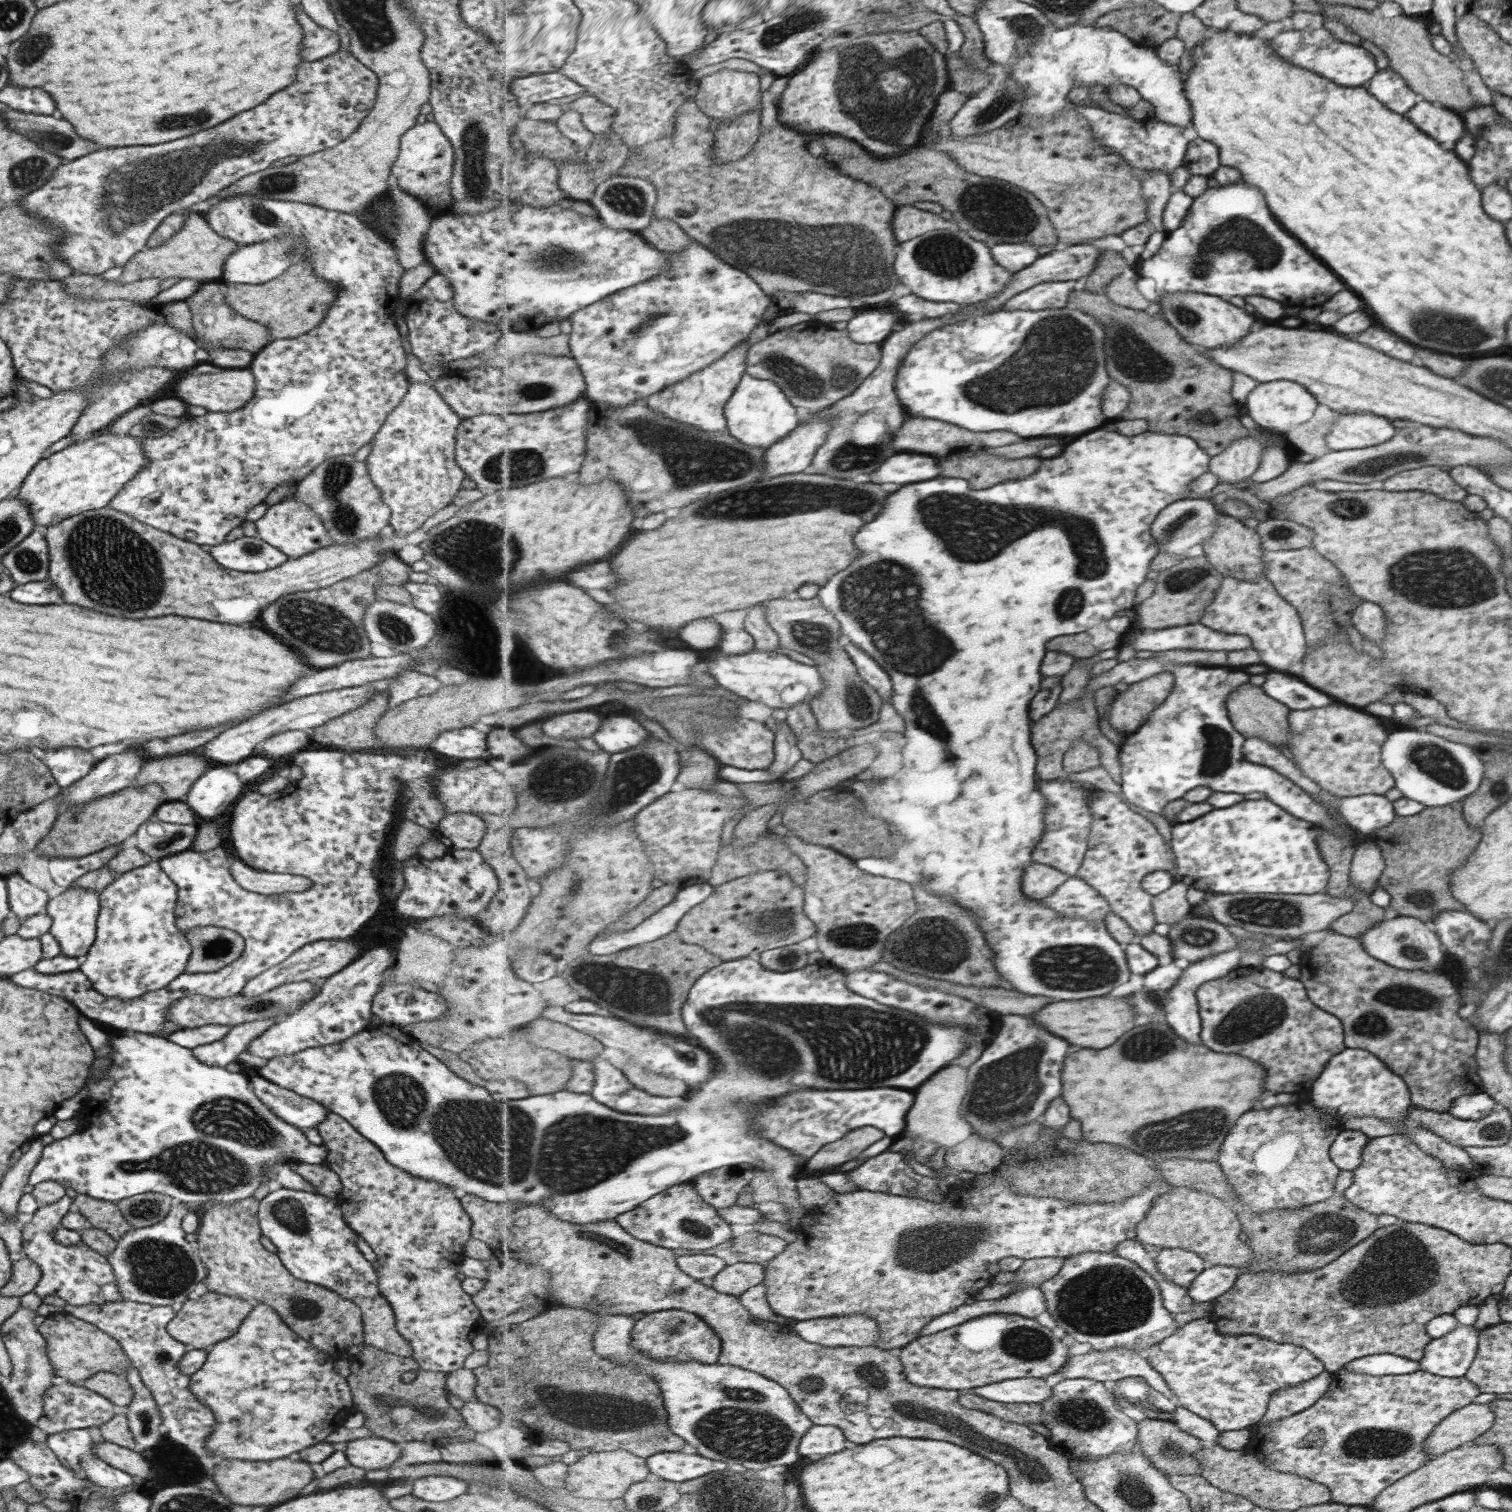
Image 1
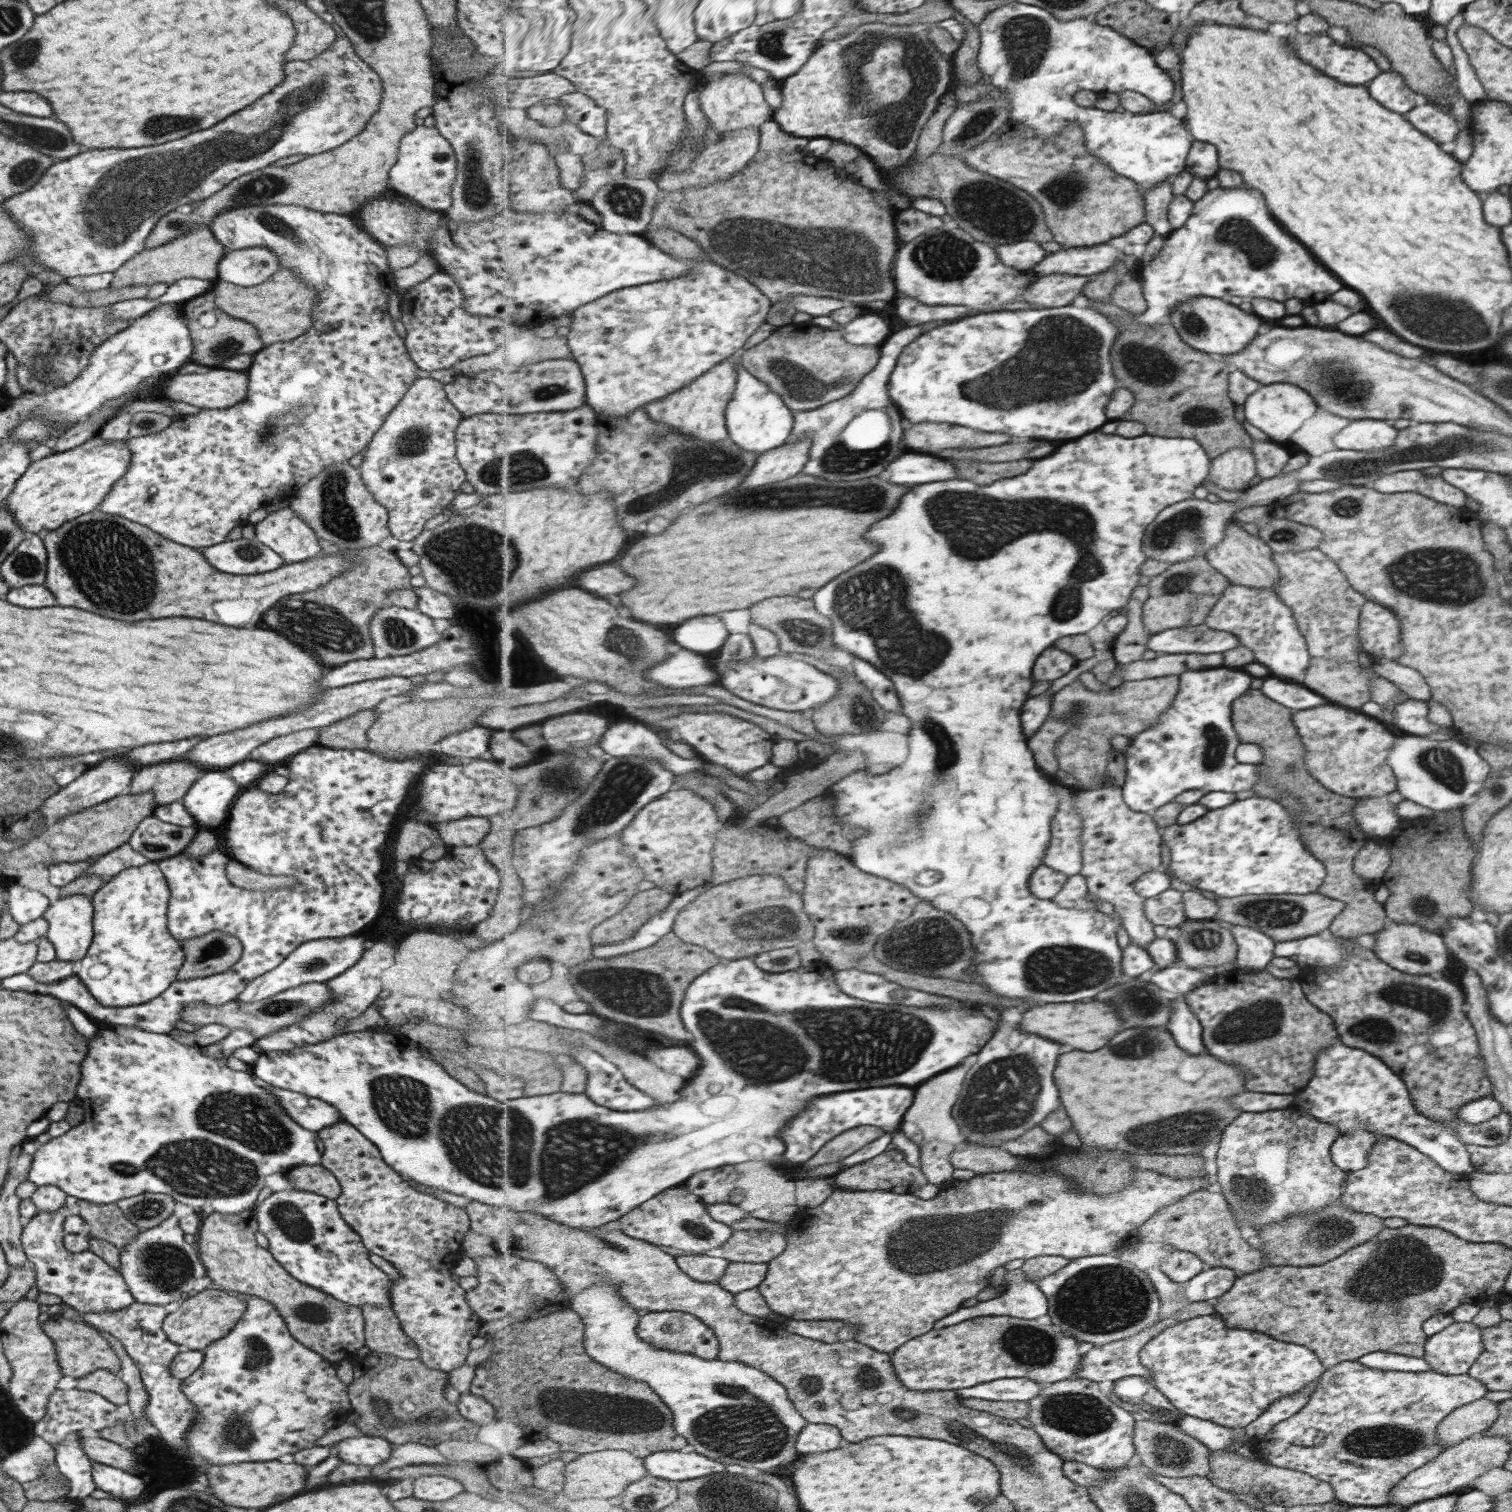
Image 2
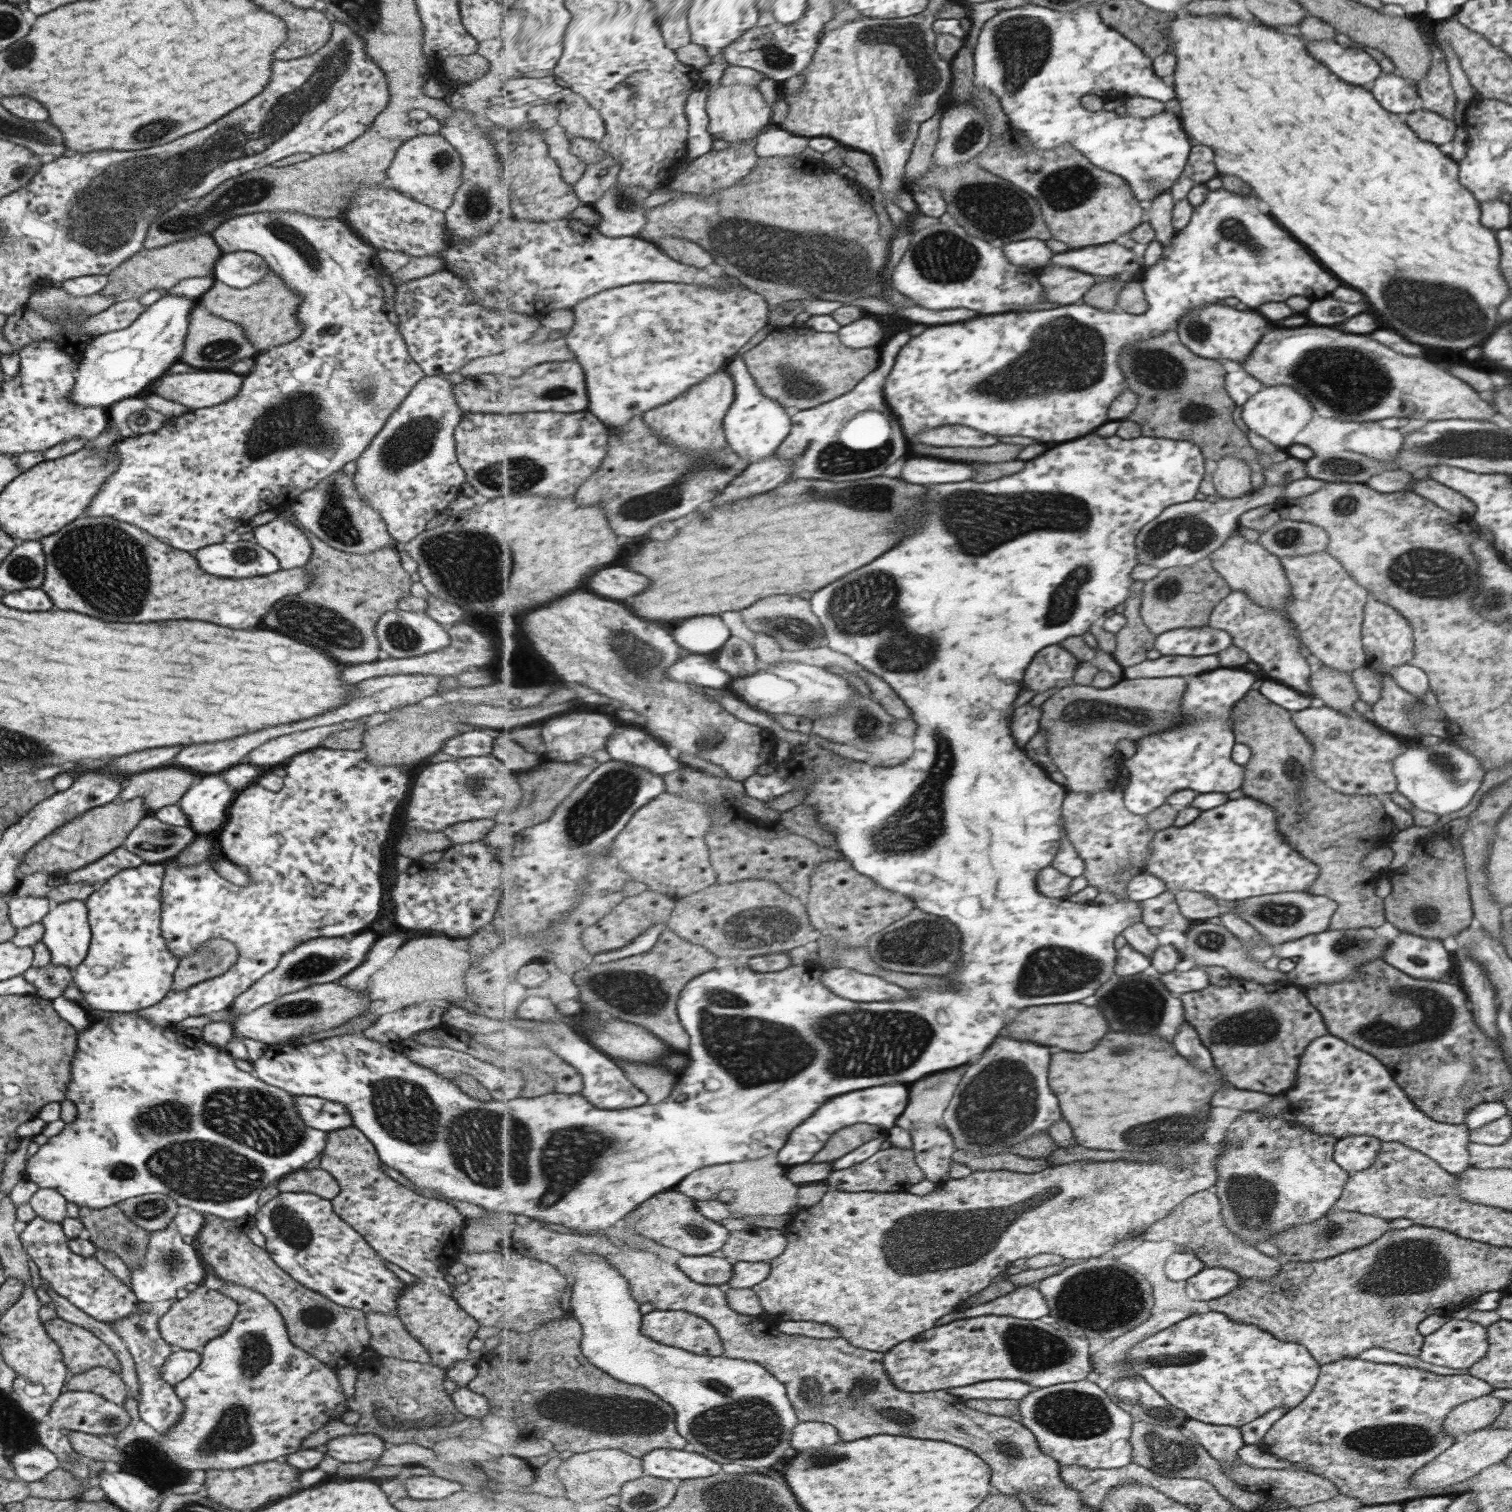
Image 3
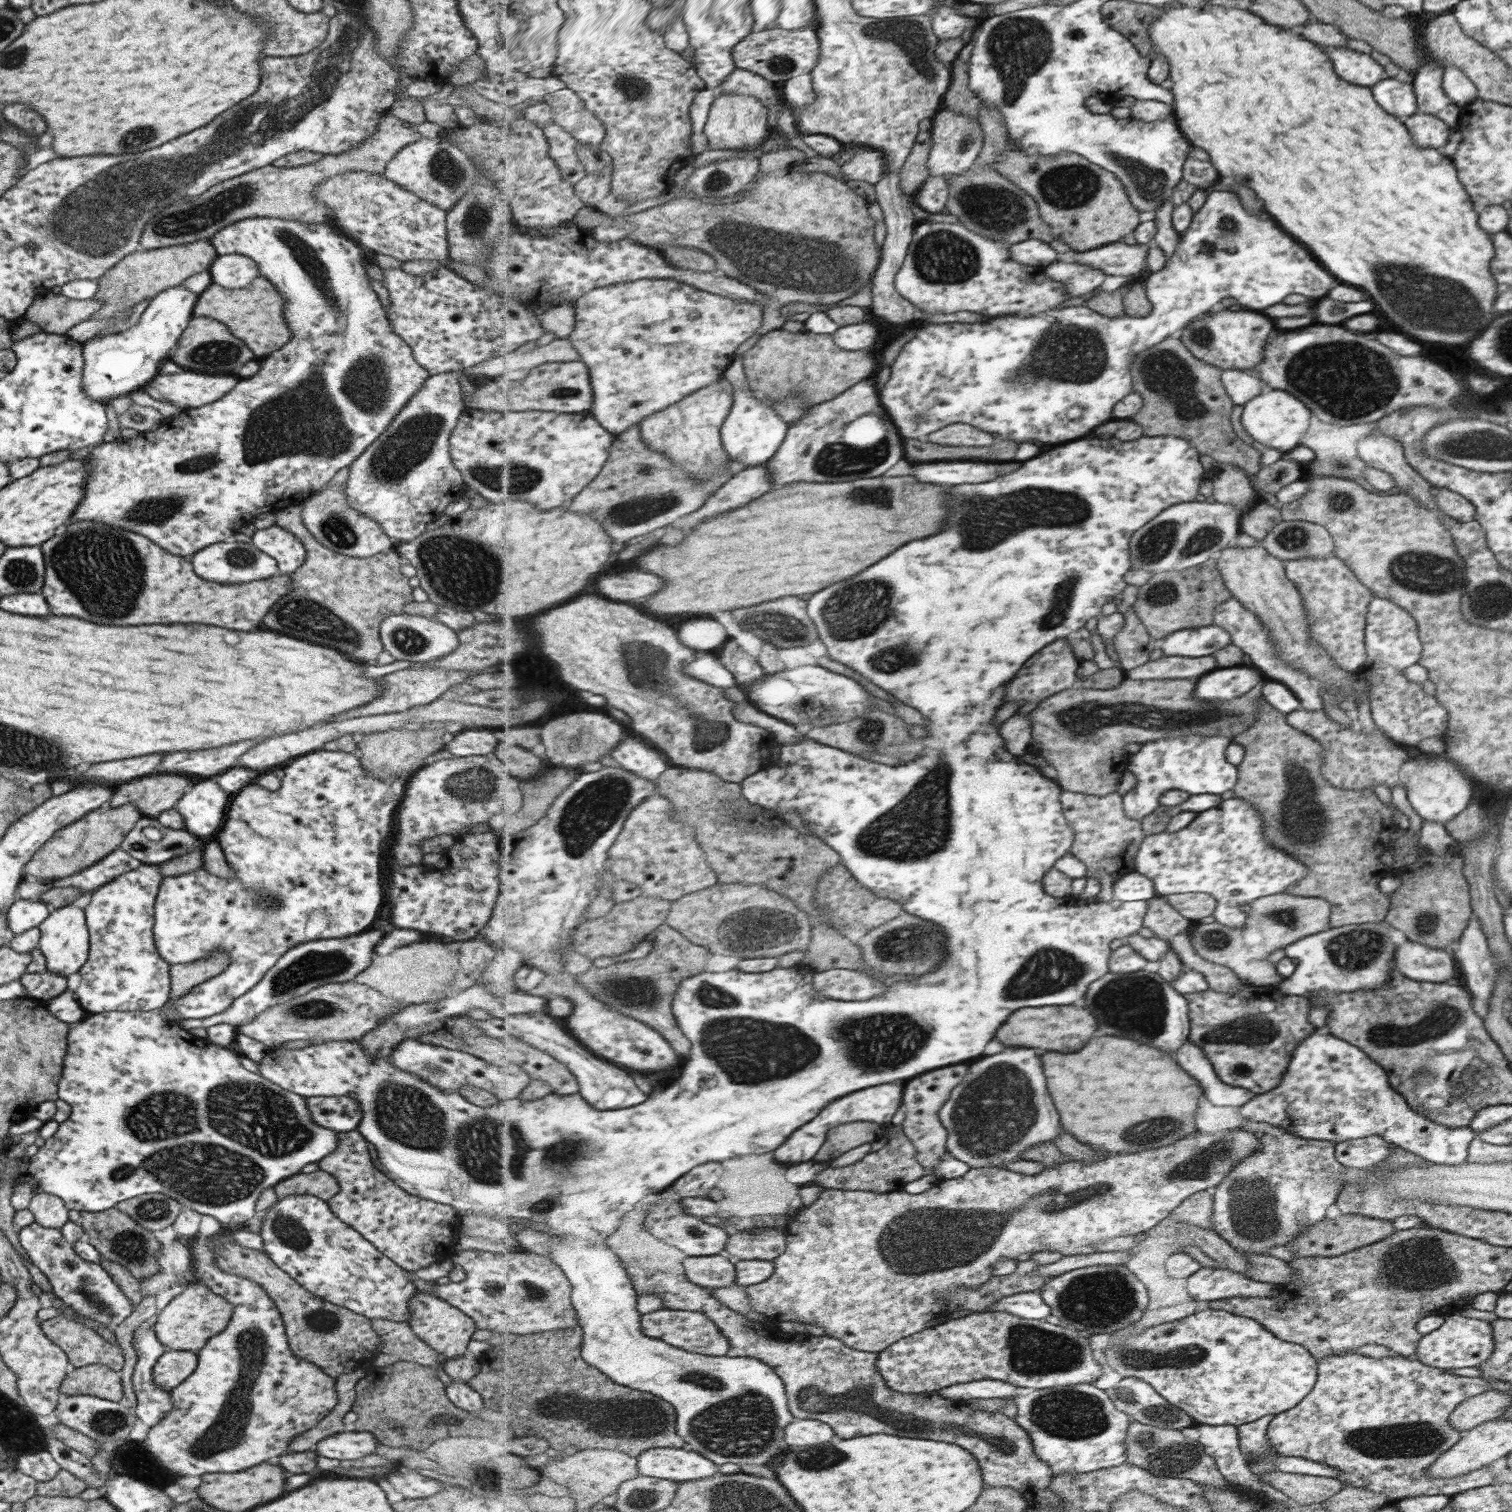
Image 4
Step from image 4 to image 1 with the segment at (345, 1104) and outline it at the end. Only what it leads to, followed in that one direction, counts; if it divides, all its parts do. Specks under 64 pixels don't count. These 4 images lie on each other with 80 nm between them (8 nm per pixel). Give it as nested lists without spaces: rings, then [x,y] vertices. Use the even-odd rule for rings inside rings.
[[[245,1064],[243,1068],[257,1099],[286,1124],[305,1131],[317,1128],[317,1124],[327,1118],[329,1109],[325,1109],[325,1106],[261,1078],[255,1067]]]

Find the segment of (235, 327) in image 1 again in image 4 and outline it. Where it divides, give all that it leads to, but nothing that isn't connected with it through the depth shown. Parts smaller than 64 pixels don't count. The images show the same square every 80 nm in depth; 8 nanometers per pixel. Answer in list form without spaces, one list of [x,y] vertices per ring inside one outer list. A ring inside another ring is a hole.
[[[191,316],[169,360],[185,370],[197,370],[196,373],[199,374],[213,374],[213,376],[234,374],[237,366],[251,361],[251,358],[255,360],[255,356],[243,342],[231,342],[233,340],[231,334],[230,330],[225,330],[222,322],[204,316]],[[205,340],[211,340],[211,342],[205,342]]]

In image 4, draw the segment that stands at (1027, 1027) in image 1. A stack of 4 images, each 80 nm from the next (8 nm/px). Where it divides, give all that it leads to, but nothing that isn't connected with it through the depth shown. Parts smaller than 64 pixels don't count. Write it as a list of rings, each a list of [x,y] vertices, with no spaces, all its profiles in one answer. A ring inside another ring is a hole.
[[[1007,1046],[1003,1052],[999,1054],[993,1054],[993,1056],[987,1056],[979,1062],[975,1062],[971,1066],[971,1072],[968,1072],[968,1075],[963,1079],[963,1082],[960,1082],[953,1090],[950,1099],[947,1104],[939,1112],[941,1118],[941,1123],[947,1128],[949,1132],[949,1139],[947,1143],[947,1150],[952,1154],[954,1158],[960,1159],[962,1162],[969,1164],[972,1168],[1004,1168],[1005,1164],[1013,1164],[1013,1162],[1019,1162],[1023,1159],[1023,1154],[1025,1150],[1029,1152],[1031,1147],[1035,1145],[1040,1145],[1044,1142],[1049,1142],[1055,1140],[1061,1132],[1061,1116],[1055,1108],[1055,1102],[1049,1094],[1049,1088],[1047,1088],[1047,1076],[1045,1076],[1045,1070],[1043,1070],[1043,1062],[1041,1062],[1041,1054],[1033,1048],[1019,1048],[1019,1046]]]

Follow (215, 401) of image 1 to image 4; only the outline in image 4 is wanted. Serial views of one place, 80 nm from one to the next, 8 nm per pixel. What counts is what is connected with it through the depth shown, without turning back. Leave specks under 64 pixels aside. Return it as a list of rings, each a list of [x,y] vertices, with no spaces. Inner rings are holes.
[[[183,370],[177,374],[155,375],[147,384],[143,385],[145,394],[148,394],[153,400],[166,402],[180,410],[195,409],[209,403],[219,400],[225,396],[239,380],[235,374],[209,376],[205,373],[196,373],[195,371]]]

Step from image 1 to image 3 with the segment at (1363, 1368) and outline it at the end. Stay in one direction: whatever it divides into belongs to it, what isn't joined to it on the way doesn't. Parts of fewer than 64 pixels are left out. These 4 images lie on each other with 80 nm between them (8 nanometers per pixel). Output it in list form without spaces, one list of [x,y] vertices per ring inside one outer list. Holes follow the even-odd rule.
[[[1368,1348],[1360,1352],[1357,1356],[1367,1362],[1377,1362],[1381,1364],[1400,1364],[1401,1366],[1416,1366],[1421,1371],[1439,1374],[1439,1376],[1457,1376],[1457,1374],[1468,1374],[1468,1369],[1449,1369],[1445,1366],[1435,1366],[1434,1364],[1423,1362],[1419,1356],[1407,1356],[1398,1352],[1391,1352],[1384,1348]]]

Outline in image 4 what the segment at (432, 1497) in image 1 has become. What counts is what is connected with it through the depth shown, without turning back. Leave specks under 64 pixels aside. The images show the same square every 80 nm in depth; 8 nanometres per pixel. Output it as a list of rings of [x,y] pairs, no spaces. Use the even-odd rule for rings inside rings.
[[[394,1469],[385,1474],[385,1478],[397,1492],[403,1494],[403,1498],[427,1498],[441,1490],[440,1482],[421,1476],[415,1471],[401,1474]]]

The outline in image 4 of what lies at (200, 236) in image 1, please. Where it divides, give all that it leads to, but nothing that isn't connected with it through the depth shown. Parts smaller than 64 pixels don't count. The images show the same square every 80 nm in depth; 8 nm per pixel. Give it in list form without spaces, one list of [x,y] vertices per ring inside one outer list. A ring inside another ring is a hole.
[[[201,239],[190,243],[161,247],[156,249],[139,249],[125,255],[109,271],[98,278],[98,289],[92,296],[102,302],[102,307],[87,319],[104,319],[113,317],[116,322],[97,334],[78,338],[79,341],[99,338],[108,334],[121,332],[127,327],[127,316],[131,314],[130,308],[141,300],[153,298],[158,292],[179,285],[186,278],[199,272],[208,271],[211,262],[216,256],[216,250],[209,240]]]

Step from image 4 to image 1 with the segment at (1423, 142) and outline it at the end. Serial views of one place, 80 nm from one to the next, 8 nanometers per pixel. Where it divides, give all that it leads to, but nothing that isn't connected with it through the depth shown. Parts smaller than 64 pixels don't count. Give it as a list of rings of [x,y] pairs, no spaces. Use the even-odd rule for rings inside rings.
[[[1419,99],[1405,116],[1424,134],[1433,134],[1437,142],[1457,142],[1463,136],[1463,122],[1449,109],[1435,108],[1429,101]]]

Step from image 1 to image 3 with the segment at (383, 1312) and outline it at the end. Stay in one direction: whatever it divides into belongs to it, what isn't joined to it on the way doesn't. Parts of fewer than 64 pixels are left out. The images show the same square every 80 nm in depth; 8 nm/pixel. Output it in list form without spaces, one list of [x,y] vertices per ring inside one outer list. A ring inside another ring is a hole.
[[[367,1311],[366,1329],[370,1334],[368,1347],[378,1355],[393,1357],[402,1361],[415,1361],[418,1363],[429,1363],[428,1352],[413,1338],[402,1325],[397,1316],[391,1314],[374,1313]]]

